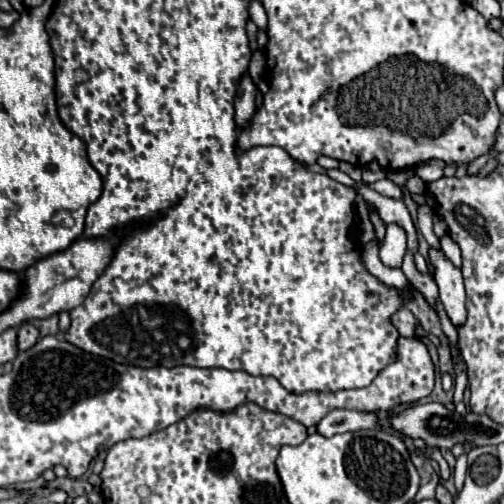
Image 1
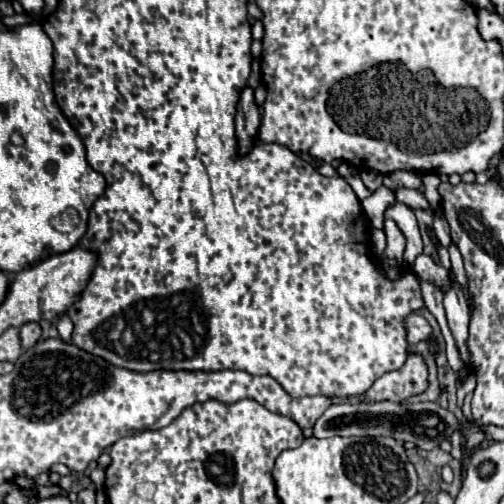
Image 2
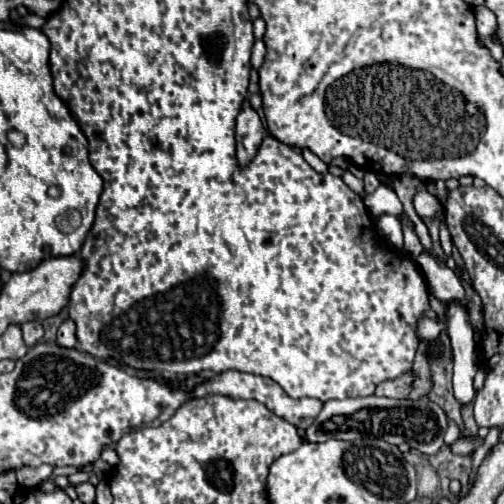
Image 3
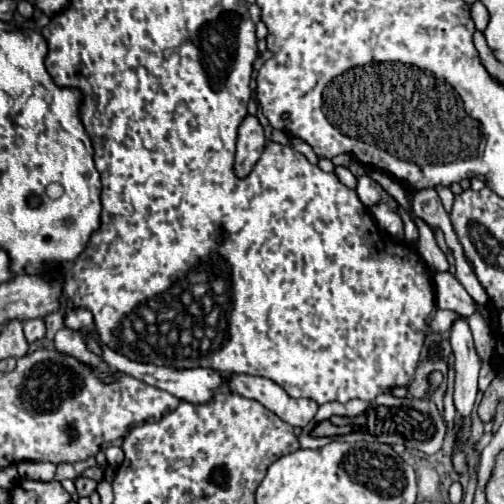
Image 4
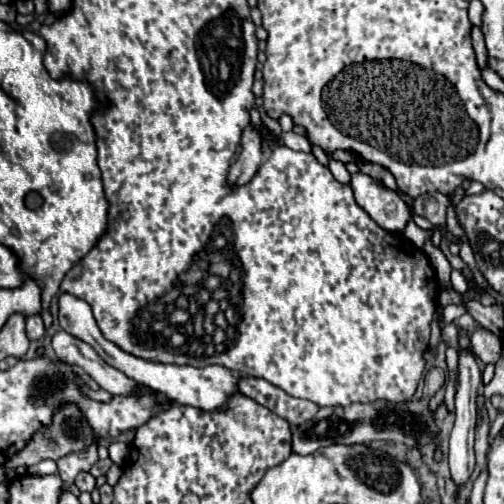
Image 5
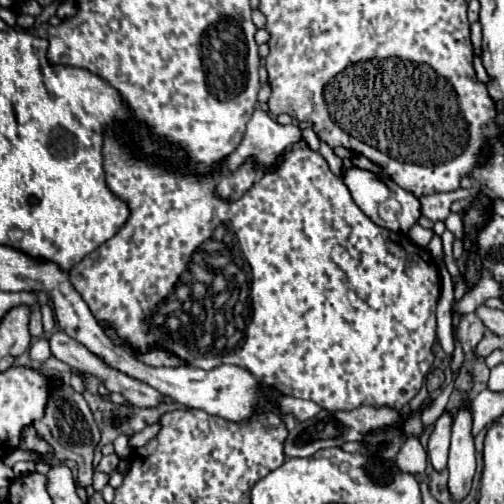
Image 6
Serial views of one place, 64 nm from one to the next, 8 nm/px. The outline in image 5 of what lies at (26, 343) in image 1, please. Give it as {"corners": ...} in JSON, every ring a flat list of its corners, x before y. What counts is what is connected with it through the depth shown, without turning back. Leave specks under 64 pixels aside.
{"corners":[[40,314,28,316,28,320,26,320,26,332,28,332,28,338,30,338,30,340,38,340,38,338,46,332]]}

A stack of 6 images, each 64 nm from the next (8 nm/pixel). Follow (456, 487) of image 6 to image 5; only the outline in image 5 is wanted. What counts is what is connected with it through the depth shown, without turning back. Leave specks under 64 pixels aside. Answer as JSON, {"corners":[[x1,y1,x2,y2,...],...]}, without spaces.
{"corners":[[460,334,460,376,458,376,458,390,456,390,456,420,454,420,454,428,450,432,450,450,448,450,448,464,450,464,450,474,452,480,458,488,462,488,468,480,470,474,474,472,474,428,476,428,476,388,480,384,480,370,478,364,474,360,474,356,468,352,468,336]]}

